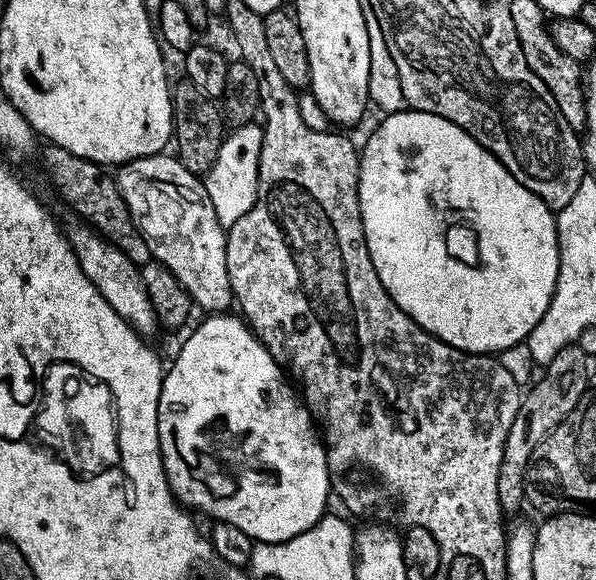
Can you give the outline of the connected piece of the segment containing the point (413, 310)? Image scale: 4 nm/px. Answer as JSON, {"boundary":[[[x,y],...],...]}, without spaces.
{"boundary":[[[410,109],[393,112],[381,119],[383,120],[380,121],[379,128],[368,137],[367,144],[362,144],[359,157],[359,204],[361,205],[361,217],[363,218],[363,232],[365,233],[365,241],[369,249],[369,257],[373,261],[373,269],[377,269],[377,277],[381,277],[381,285],[385,285],[389,297],[393,297],[395,304],[414,323],[421,325],[421,329],[425,329],[431,335],[437,336],[441,341],[445,341],[457,349],[476,353],[499,353],[495,351],[507,351],[510,347],[517,346],[518,343],[520,346],[526,340],[527,334],[535,328],[537,321],[541,321],[541,317],[545,317],[545,309],[549,309],[551,298],[557,285],[557,273],[559,272],[559,224],[556,212],[547,207],[545,201],[541,201],[541,197],[529,193],[529,189],[525,189],[525,185],[521,185],[521,181],[517,181],[517,177],[513,177],[513,173],[509,173],[509,169],[505,169],[505,165],[501,165],[501,161],[497,161],[497,157],[489,154],[473,136],[465,133],[465,129],[453,125],[453,121],[445,121],[445,117],[437,117],[433,113],[412,111]]]}

